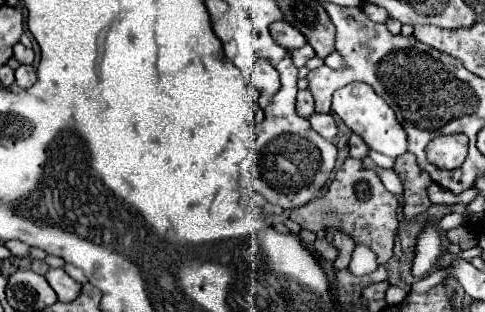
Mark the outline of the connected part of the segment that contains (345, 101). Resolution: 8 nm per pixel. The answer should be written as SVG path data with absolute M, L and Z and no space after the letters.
M351 82L343 88L339 88L333 94L333 106L331 108L345 122L345 126L351 132L359 134L369 144L371 150L381 152L381 154L391 156L391 158L397 158L397 156L407 152L407 136L405 136L401 124L397 122L395 112L385 104L385 100L379 94L375 94L375 90L369 84Z

